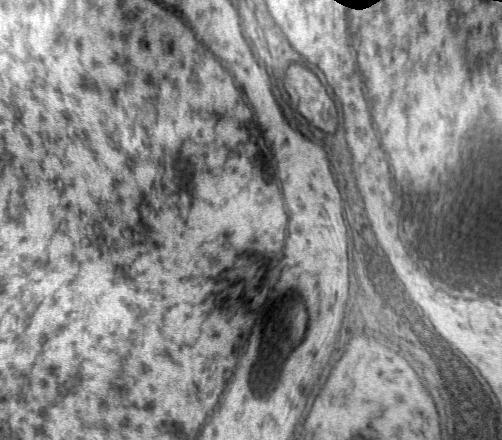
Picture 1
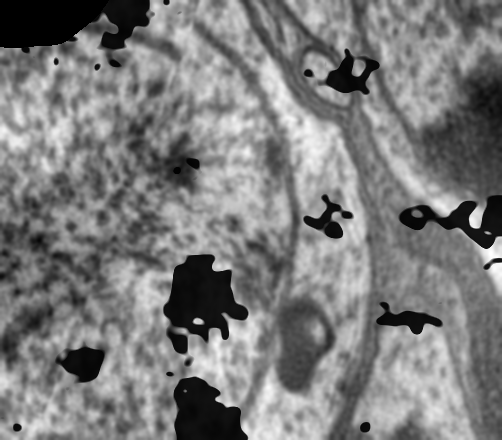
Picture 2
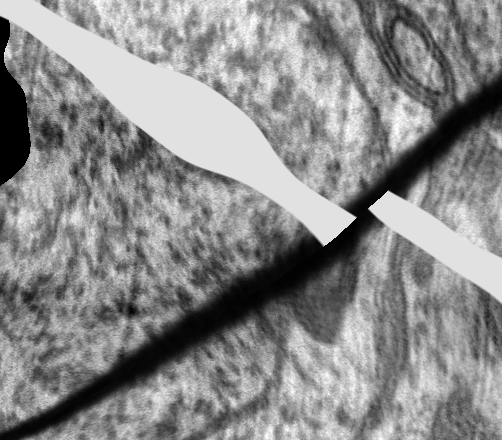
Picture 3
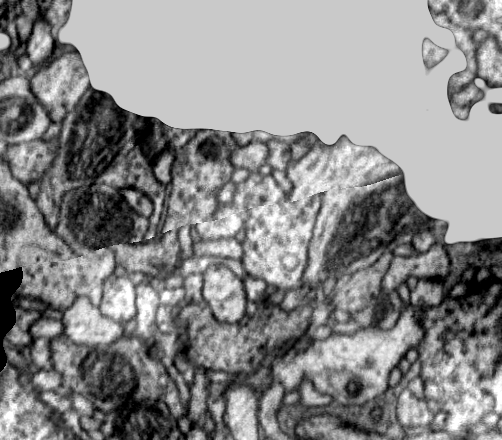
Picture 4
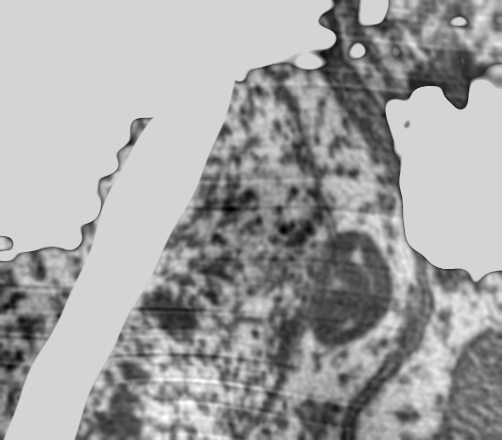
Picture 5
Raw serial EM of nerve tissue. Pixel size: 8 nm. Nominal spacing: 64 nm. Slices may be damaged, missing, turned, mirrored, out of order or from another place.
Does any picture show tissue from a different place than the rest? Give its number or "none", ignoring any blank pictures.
4

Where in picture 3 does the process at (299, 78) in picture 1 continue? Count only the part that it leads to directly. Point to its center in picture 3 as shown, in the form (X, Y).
(417, 59)

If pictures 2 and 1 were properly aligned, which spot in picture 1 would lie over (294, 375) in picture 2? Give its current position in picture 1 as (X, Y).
(261, 380)

